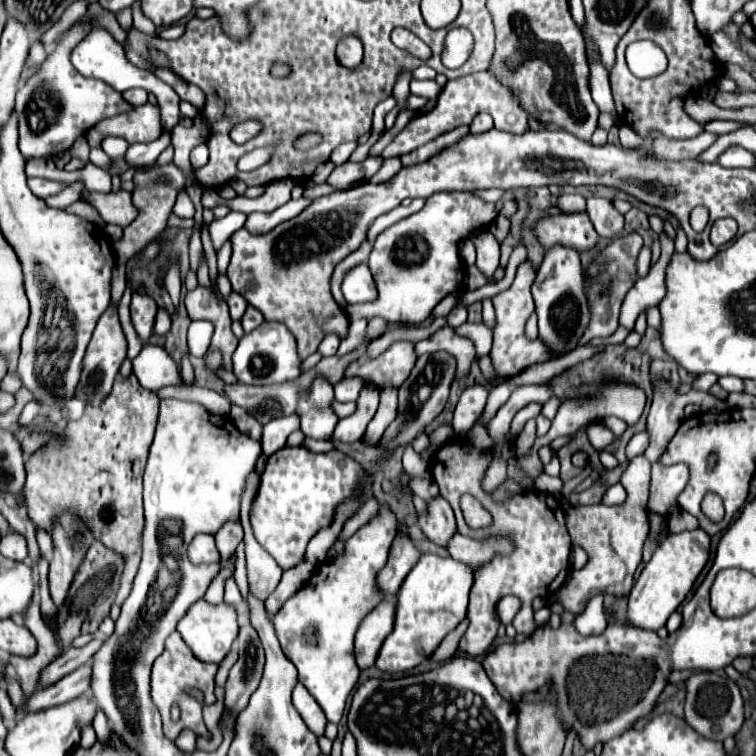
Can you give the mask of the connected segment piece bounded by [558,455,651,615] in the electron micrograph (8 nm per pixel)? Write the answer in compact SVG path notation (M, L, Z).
M644 455L634 457L624 469L620 483L628 491L628 499L624 505L608 507L608 505L590 505L590 507L570 507L566 511L566 525L574 545L580 545L588 553L588 563L580 571L572 571L566 583L558 589L558 601L566 611L580 615L592 597L628 597L634 585L634 571L642 561L642 547L650 533L648 525L648 503L651 481L651 464Z

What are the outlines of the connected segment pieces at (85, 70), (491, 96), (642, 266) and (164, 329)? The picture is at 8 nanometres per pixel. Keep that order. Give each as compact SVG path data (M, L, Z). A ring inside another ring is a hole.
M92 29L92 31L86 35L86 39L80 41L80 43L72 49L70 61L72 61L74 69L76 69L80 75L100 79L100 81L108 83L112 89L116 89L116 91L120 91L120 93L126 91L126 89L130 89L130 87L146 89L148 93L156 95L164 131L170 131L174 125L178 125L178 121L180 121L180 111L178 111L180 97L176 95L176 91L174 91L170 85L166 85L164 81L160 81L156 75L152 75L150 71L144 71L144 69L134 67L134 65L126 59L124 47L122 47L106 29Z
M490 71L486 73L472 73L454 81L448 81L444 85L444 93L438 95L436 105L432 111L428 113L418 113L414 119L410 119L410 123L394 137L394 141L382 151L382 157L400 157L404 153L410 153L426 143L430 143L434 137L456 129L458 125L470 125L470 121L478 115L478 113L488 113L494 119L494 127L514 133L514 135L522 135L526 133L528 127L528 119L530 113L526 113L526 109L522 109L514 89L510 89L508 85L502 85Z
M644 245L640 251L640 257L638 257L638 275L644 277L648 273L648 269L650 269L650 247Z
M158 309L156 315L156 335L166 335L170 331L170 315L164 309Z

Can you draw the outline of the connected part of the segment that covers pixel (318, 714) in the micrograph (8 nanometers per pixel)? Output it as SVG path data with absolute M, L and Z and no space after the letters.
M296 683L294 691L292 691L292 699L294 699L294 707L302 715L304 723L308 725L308 729L316 737L322 737L324 735L324 727L326 727L328 721L326 721L322 709L320 709L320 705L314 701L314 697L310 697L308 689L304 689L302 683Z

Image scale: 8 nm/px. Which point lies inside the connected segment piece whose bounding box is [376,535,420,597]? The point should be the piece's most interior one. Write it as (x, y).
(403, 556)

